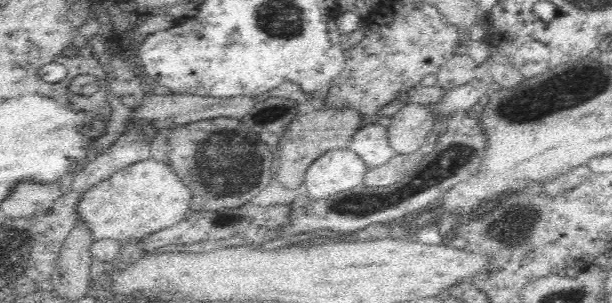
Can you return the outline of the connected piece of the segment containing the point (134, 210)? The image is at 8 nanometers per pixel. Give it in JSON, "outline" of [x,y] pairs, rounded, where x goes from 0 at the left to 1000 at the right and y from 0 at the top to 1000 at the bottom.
{"outline":[[[250,518],[221,531],[178,587],[152,611],[129,660],[129,723],[142,739],[155,795],[234,789],[240,772],[296,733],[314,673],[310,620],[286,574],[276,535]]]}

